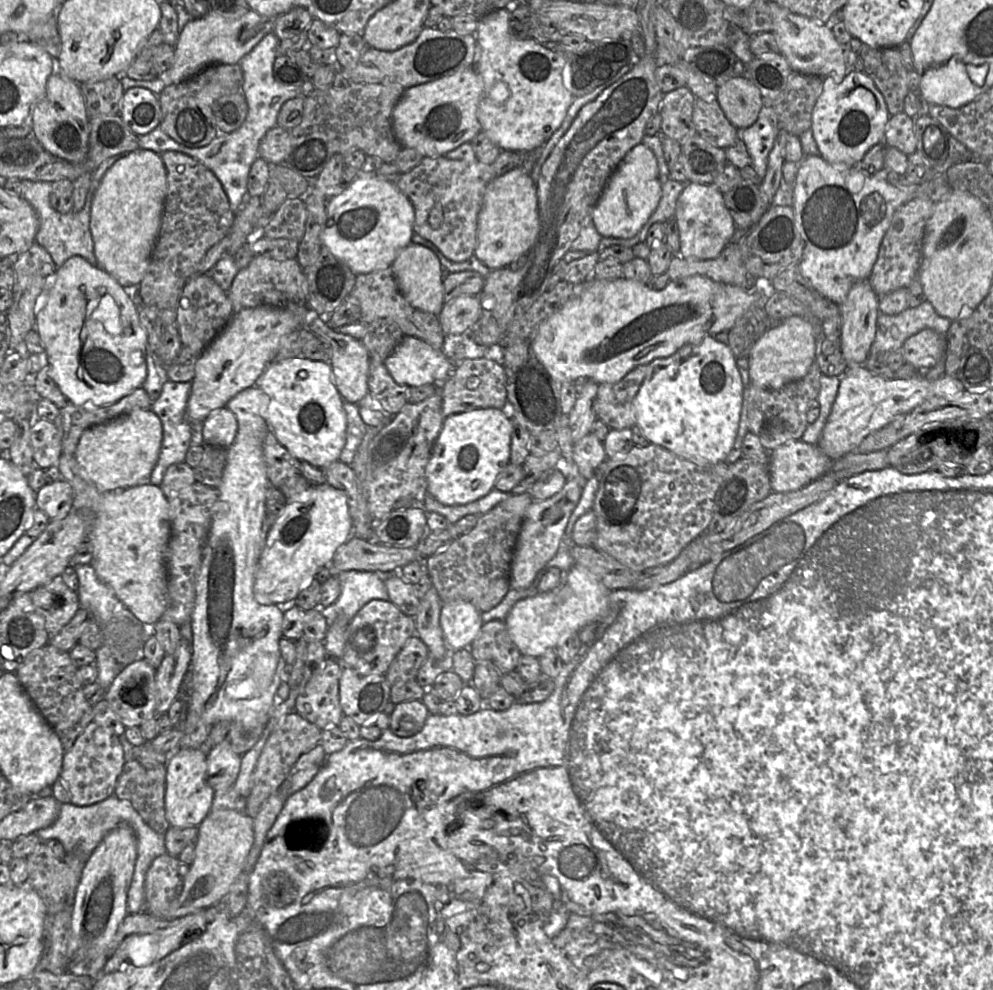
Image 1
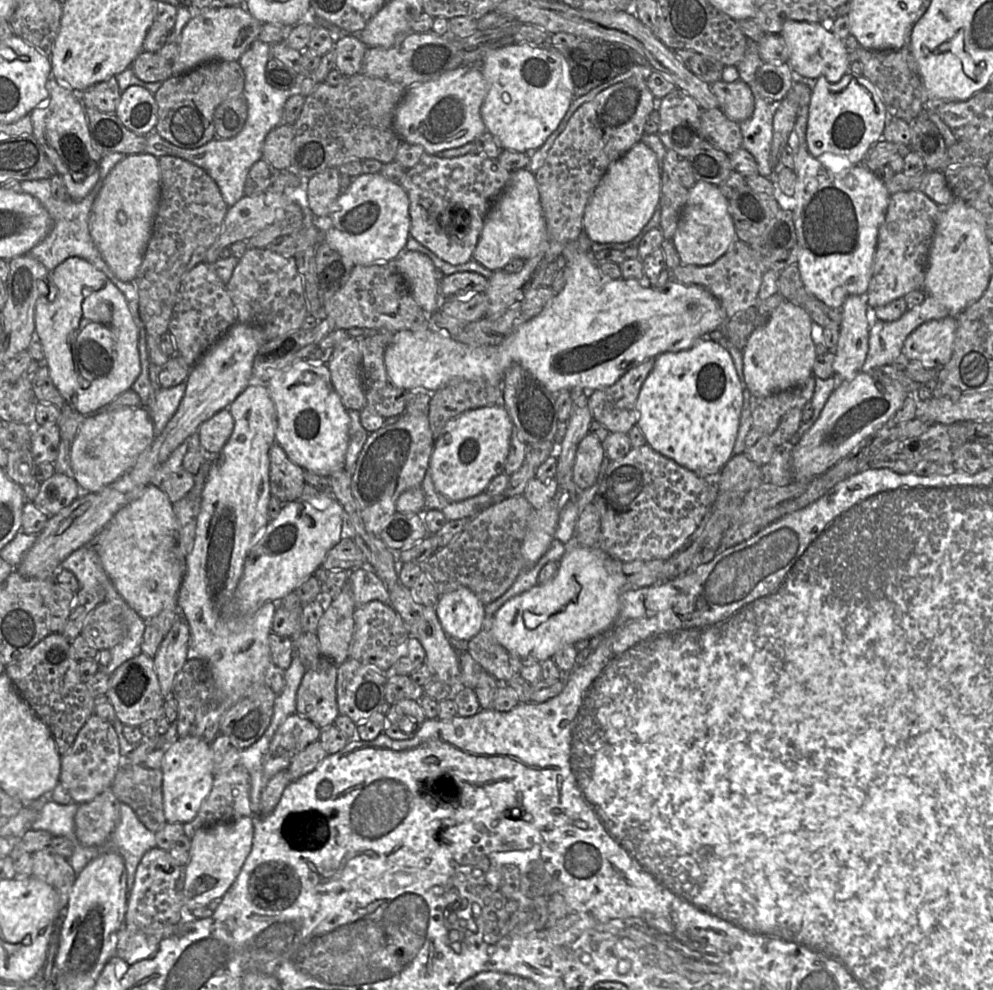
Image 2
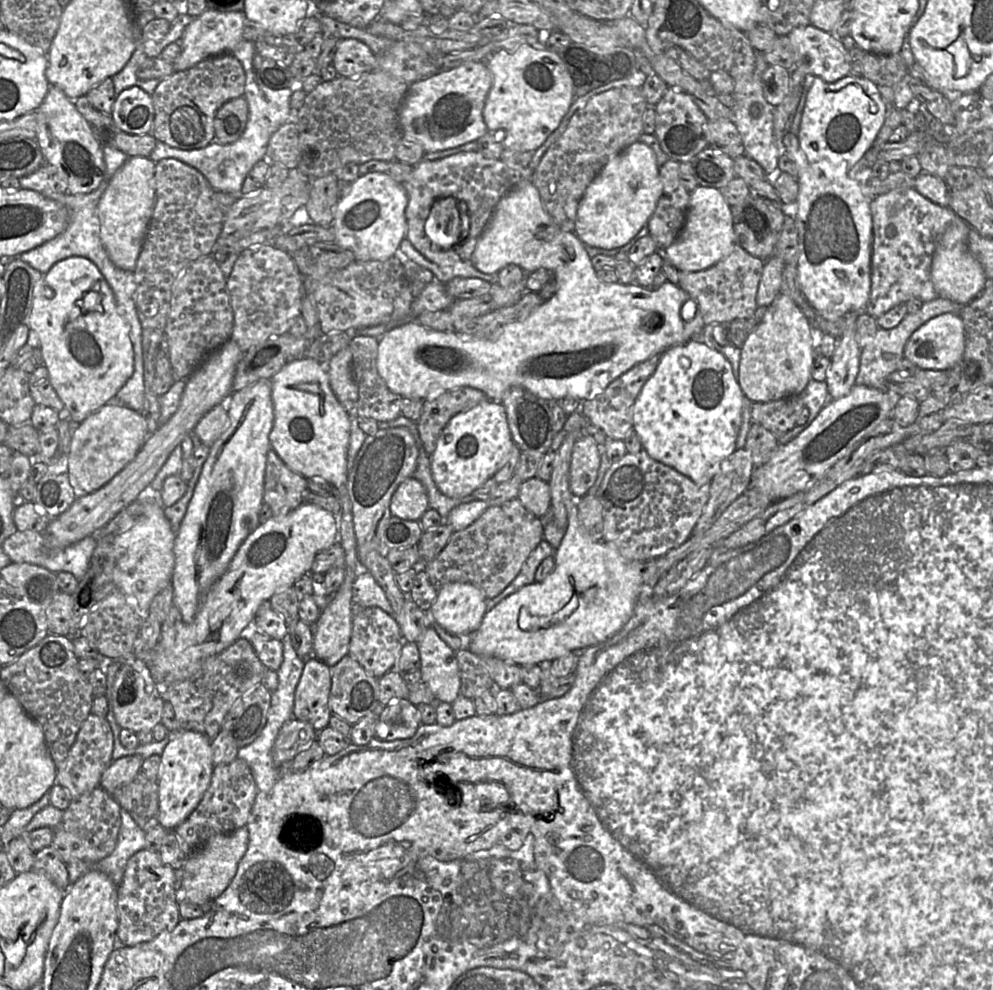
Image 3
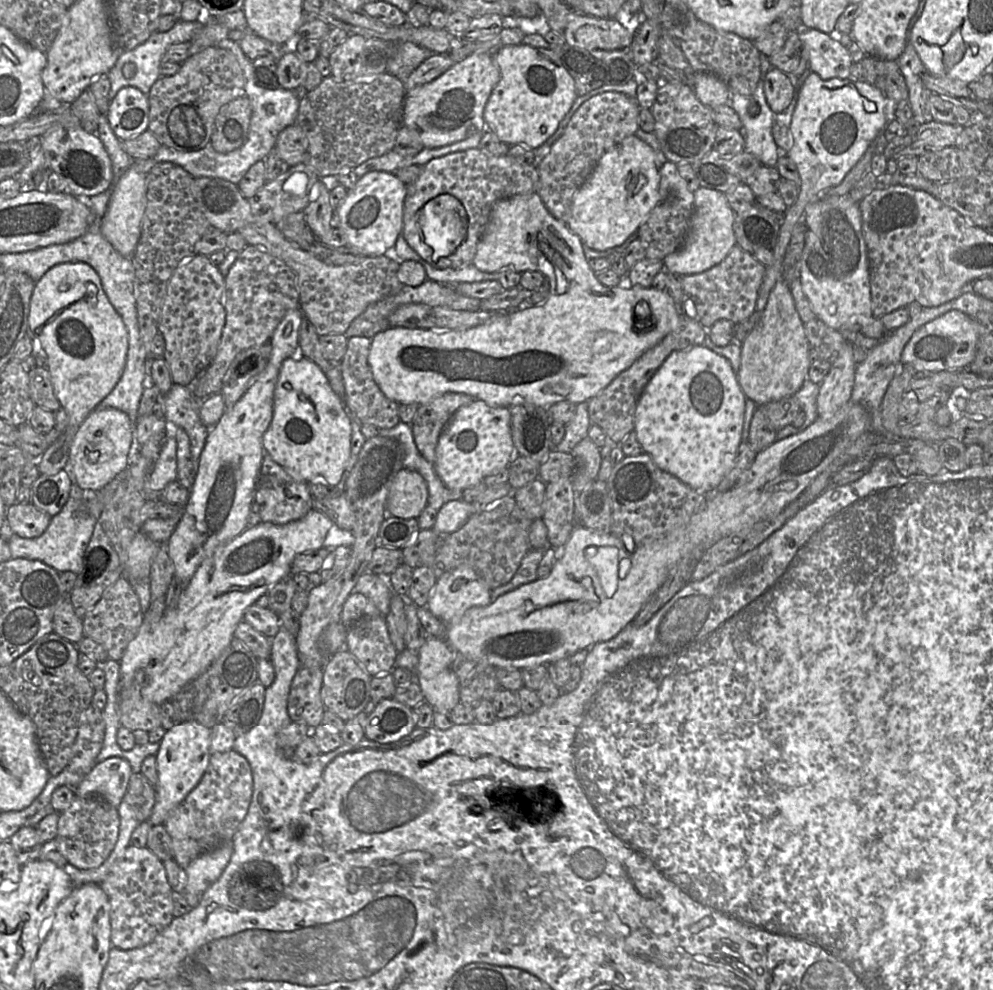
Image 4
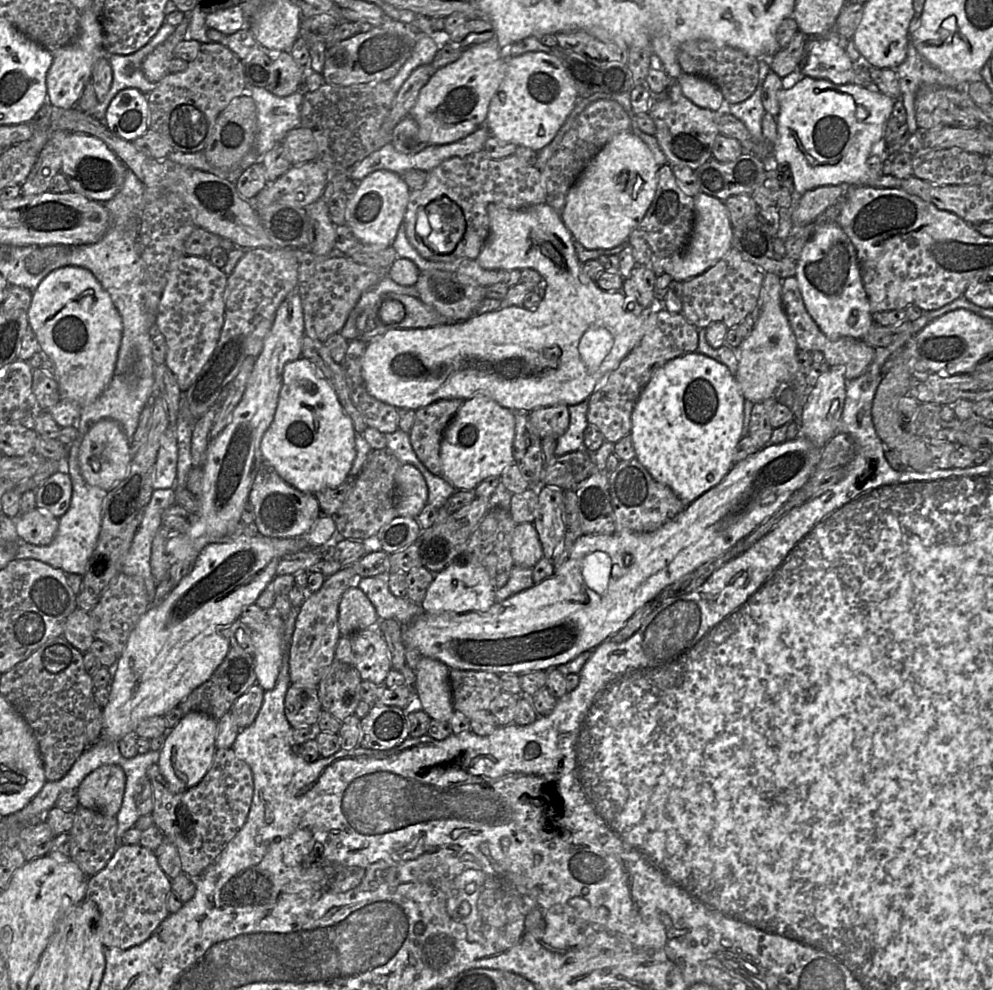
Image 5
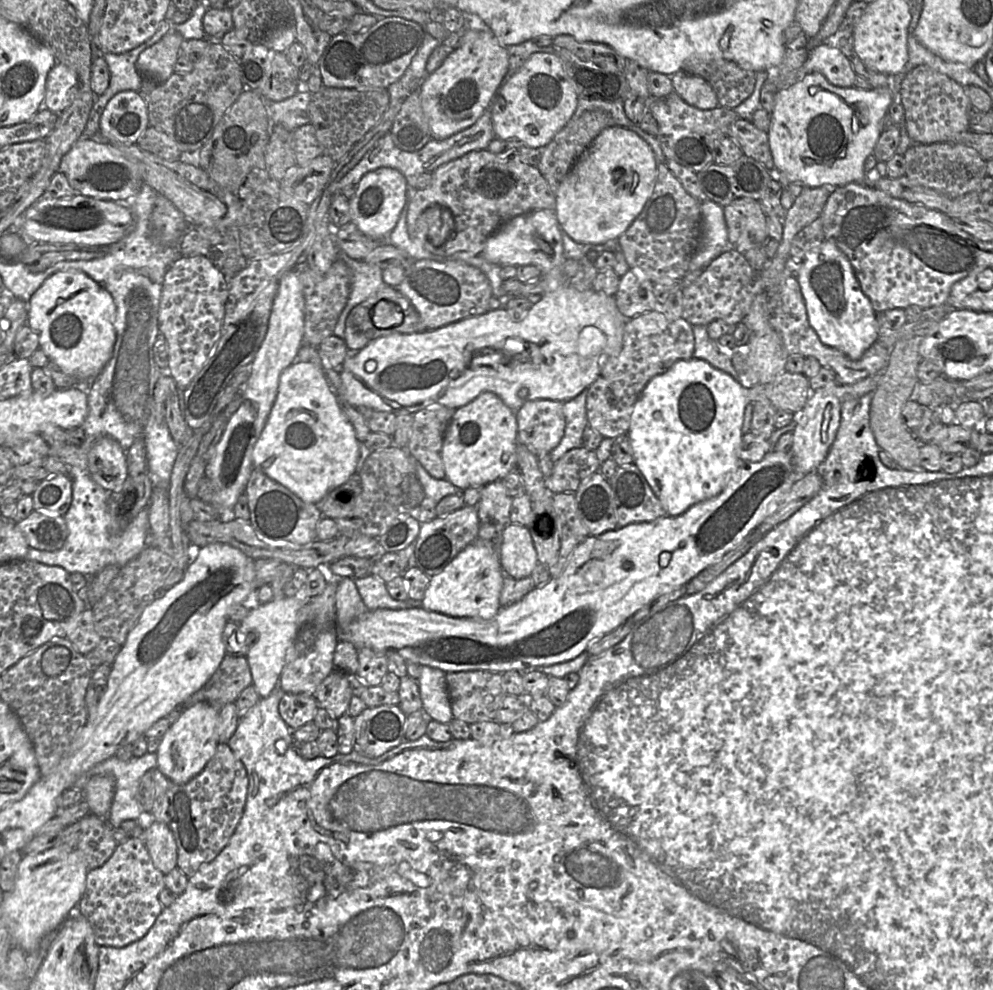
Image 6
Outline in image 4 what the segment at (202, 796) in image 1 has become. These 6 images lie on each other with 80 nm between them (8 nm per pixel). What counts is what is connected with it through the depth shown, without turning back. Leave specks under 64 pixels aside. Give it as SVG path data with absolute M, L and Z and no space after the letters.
M196 721L179 723L166 731L156 754L158 784L156 802L147 821L151 826L163 825L169 814L196 788L211 758L211 729Z

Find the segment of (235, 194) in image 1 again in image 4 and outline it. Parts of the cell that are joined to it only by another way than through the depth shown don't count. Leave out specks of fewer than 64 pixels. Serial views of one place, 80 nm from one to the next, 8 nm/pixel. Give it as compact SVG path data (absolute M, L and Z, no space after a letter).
M223 39L217 46L233 53L244 72L245 96L248 97L252 104L252 117L247 141L240 148L225 154L215 151L210 144L201 150L191 152L183 152L161 145L153 159L157 163L171 162L176 164L185 169L194 178L220 178L238 186L238 183L250 167L260 160L265 160L274 150L279 133L287 126L296 123L300 99L293 90L283 88L269 90L261 87L257 83L253 61L245 55L237 41Z

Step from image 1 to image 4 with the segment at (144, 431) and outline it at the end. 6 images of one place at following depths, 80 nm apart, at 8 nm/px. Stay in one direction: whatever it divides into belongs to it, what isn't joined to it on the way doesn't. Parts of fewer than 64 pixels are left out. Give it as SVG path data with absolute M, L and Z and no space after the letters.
M96 408L75 431L69 448L69 465L74 473L78 486L86 493L96 493L114 480L128 466L130 453L134 452L135 424L128 415L115 408Z

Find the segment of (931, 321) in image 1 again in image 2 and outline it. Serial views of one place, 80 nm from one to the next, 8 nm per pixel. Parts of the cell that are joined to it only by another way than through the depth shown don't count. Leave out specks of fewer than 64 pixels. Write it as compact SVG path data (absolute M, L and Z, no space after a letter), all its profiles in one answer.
M932 296L918 306L908 309L899 319L885 322L873 320L869 331L868 352L861 372L872 374L877 368L889 365L898 355L906 338L920 325L950 315L949 310Z

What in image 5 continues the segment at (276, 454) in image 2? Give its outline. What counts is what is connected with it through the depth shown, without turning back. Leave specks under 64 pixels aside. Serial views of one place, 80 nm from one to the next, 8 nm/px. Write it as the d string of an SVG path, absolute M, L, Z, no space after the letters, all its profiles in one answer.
M263 461L253 481L249 502L254 507L259 534L271 538L295 538L308 533L322 515L314 494L302 492L288 484L277 471Z

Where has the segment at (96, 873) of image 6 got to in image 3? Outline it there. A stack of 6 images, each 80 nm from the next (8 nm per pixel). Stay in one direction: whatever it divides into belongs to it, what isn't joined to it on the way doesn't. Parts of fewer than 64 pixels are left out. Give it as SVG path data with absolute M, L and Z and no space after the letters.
M142 849L127 862L123 880L118 886L118 928L117 939L120 945L133 947L153 940L163 931L173 929L181 917L179 896L174 889L175 869L165 865L158 852Z

